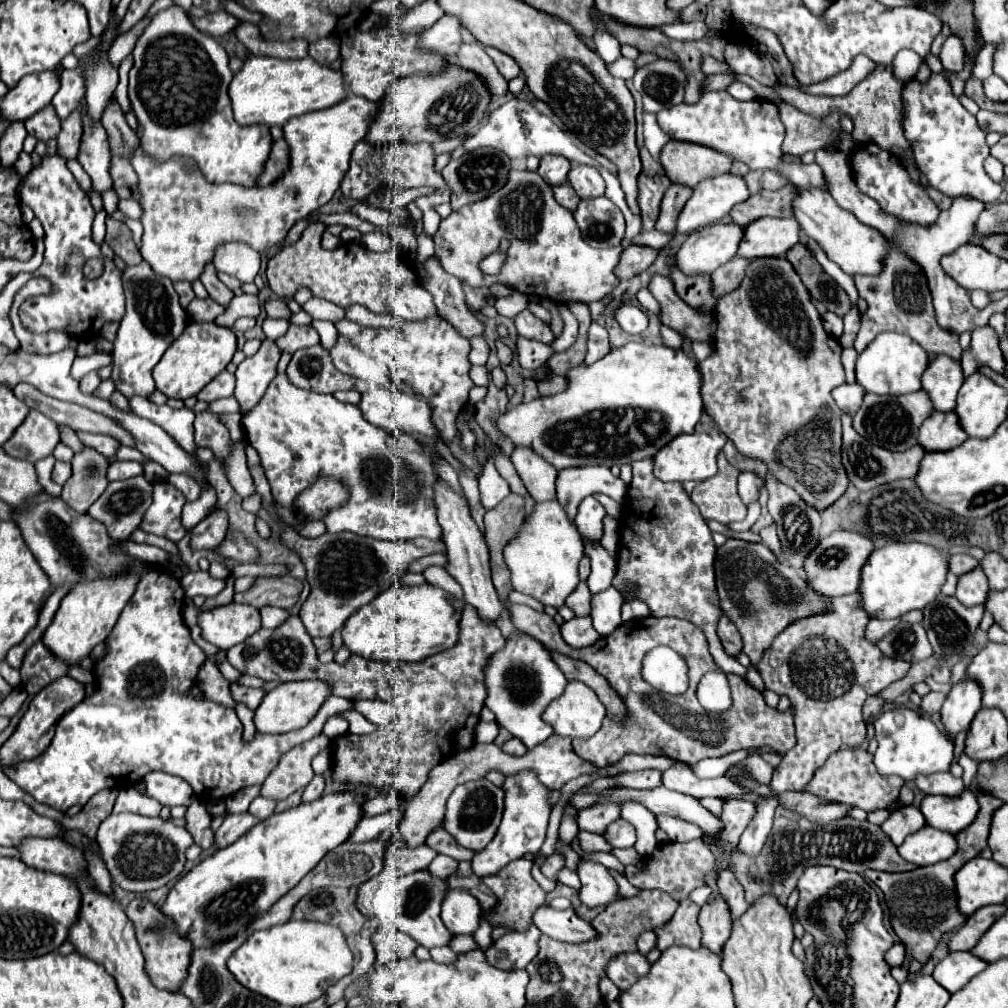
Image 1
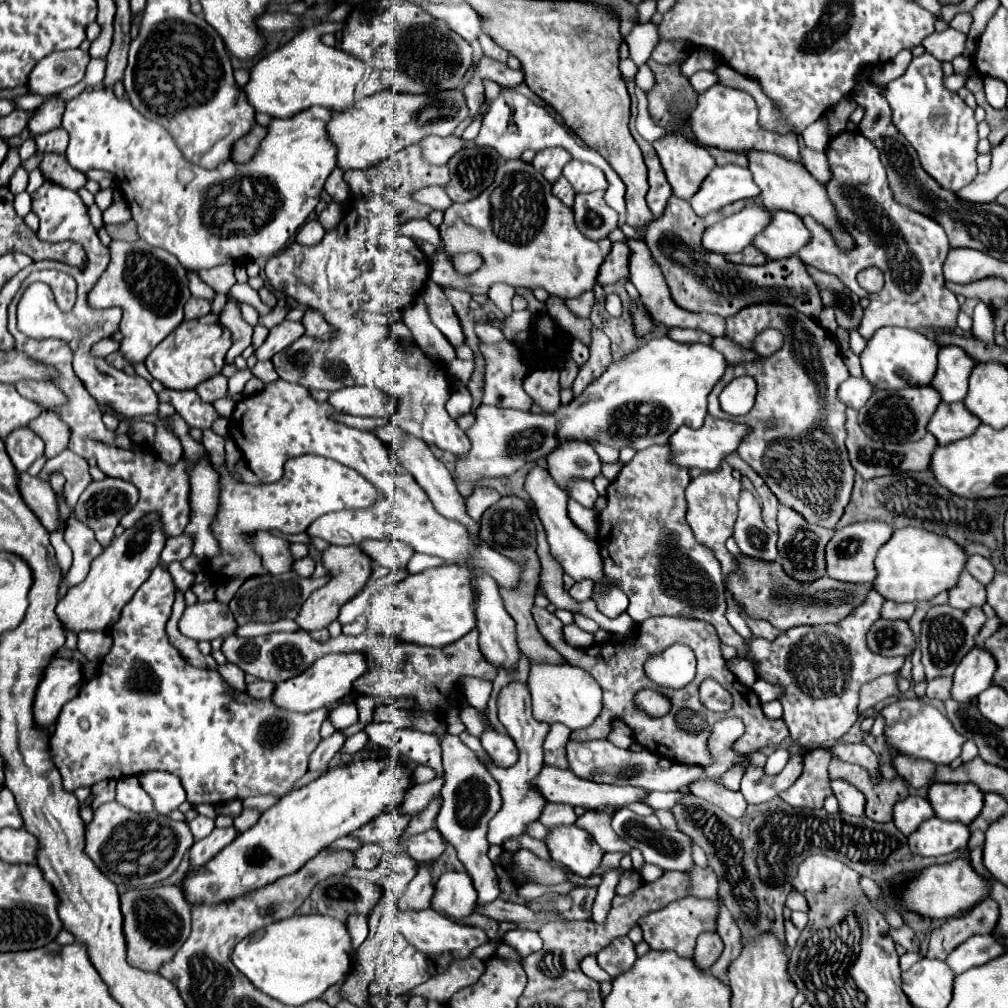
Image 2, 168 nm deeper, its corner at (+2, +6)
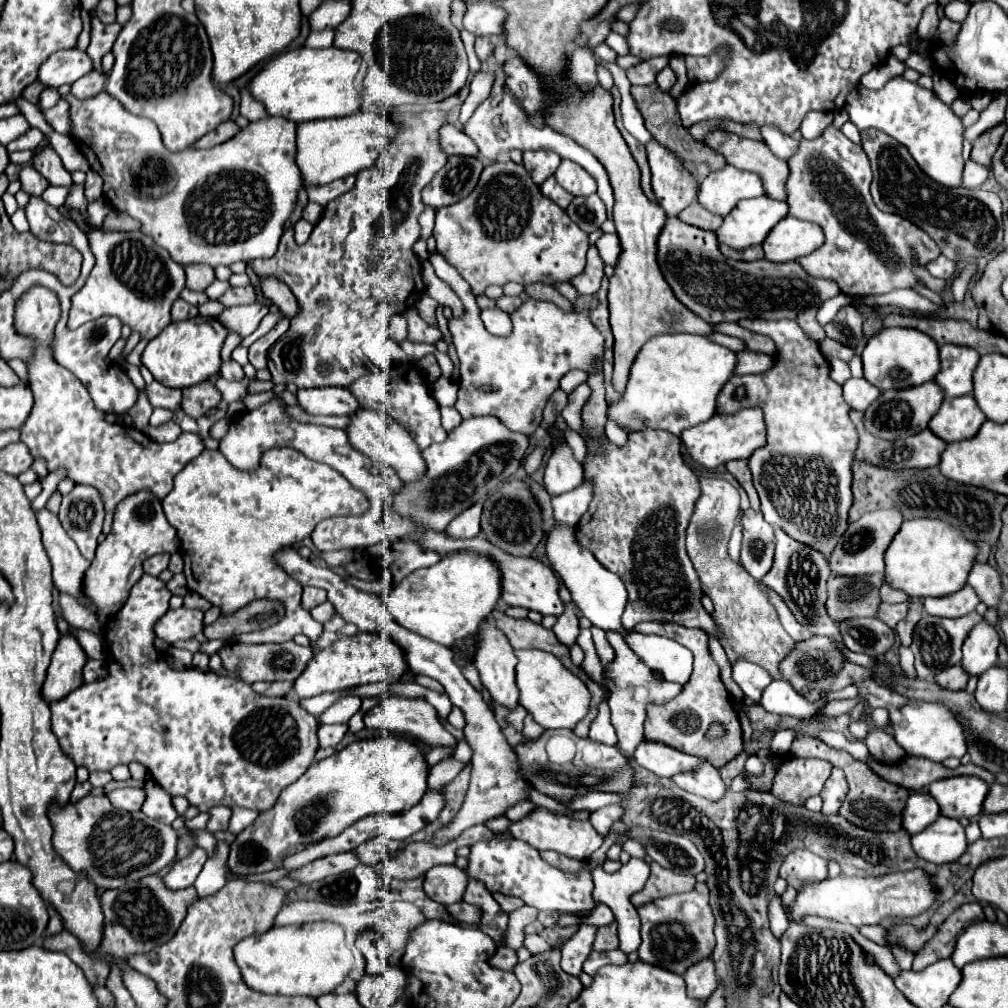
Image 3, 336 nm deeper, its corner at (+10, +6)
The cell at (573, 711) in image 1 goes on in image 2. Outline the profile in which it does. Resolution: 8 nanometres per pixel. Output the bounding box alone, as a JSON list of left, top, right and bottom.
[528,665,602,729]

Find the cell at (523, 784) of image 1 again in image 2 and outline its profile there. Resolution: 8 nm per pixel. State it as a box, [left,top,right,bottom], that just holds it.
[488,679,550,845]

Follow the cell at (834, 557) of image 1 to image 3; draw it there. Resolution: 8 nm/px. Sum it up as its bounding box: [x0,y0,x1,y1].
[828,509,902,575]

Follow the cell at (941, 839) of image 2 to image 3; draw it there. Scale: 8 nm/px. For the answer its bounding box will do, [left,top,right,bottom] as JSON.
[912,815,968,865]

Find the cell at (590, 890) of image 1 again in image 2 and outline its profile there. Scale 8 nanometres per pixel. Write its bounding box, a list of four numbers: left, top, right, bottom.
[546,825,604,877]

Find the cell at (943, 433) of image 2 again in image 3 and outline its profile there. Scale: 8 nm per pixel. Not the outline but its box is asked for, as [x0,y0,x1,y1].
[928,395,986,443]

